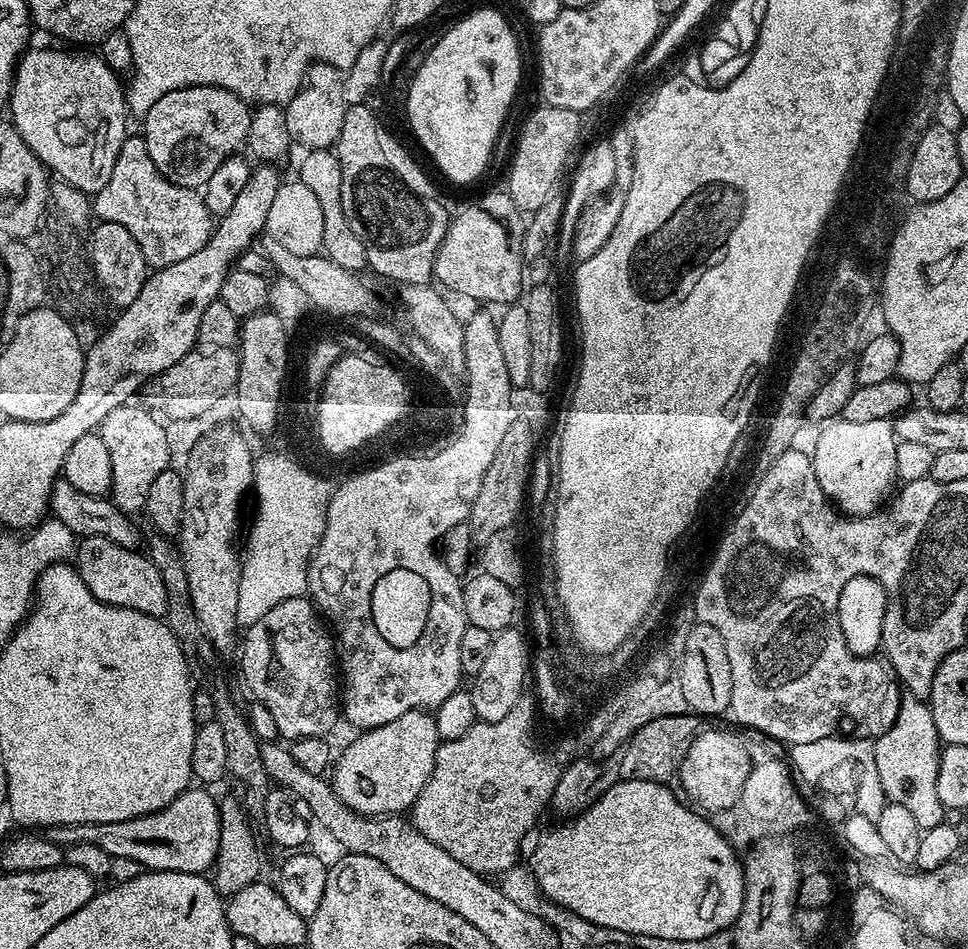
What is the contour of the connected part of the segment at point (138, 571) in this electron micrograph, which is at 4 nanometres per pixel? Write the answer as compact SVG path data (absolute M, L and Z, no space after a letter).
M86 536L74 549L74 567L80 573L80 580L103 604L112 608L138 610L147 616L163 617L166 610L165 587L148 561L147 555L120 544L110 542L101 536Z

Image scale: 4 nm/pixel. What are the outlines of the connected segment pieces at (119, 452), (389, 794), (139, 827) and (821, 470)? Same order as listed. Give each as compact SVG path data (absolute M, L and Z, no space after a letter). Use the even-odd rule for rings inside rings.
M135 403L119 404L106 418L102 418L99 434L102 442L106 442L106 450L110 454L110 470L112 471L112 491L110 499L123 512L129 514L143 513L146 494L150 494L150 485L158 474L169 468L172 448L168 445L168 432L165 425L147 407L135 408Z
M424 710L407 712L402 718L394 718L394 722L386 722L386 726L361 731L331 765L332 790L349 811L359 816L407 813L434 770L434 758L441 743L435 715Z
M192 786L188 791L178 794L174 802L170 802L158 812L116 822L116 826L126 826L128 830L128 854L122 854L122 858L130 858L138 862L141 869L154 872L207 873L213 867L220 844L222 810L206 792L209 791L203 787ZM146 844L160 846L162 862L176 862L176 866L160 866L156 864L156 858L152 862L144 858L144 850L140 850L140 846Z
M837 418L823 425L817 449L811 456L812 465L818 486L843 515L849 518L871 516L889 499L892 484L897 483L894 466L897 443L891 419L855 423Z

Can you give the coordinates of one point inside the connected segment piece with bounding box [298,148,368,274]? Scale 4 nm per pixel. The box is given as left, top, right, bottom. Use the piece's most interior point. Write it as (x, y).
(320, 171)

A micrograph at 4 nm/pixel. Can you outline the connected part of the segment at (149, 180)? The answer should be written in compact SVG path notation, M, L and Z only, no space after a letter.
M128 134L122 142L114 170L106 186L94 196L94 216L100 222L118 222L130 232L149 269L174 266L206 246L214 229L214 217L197 189L170 182L154 166L143 135Z

